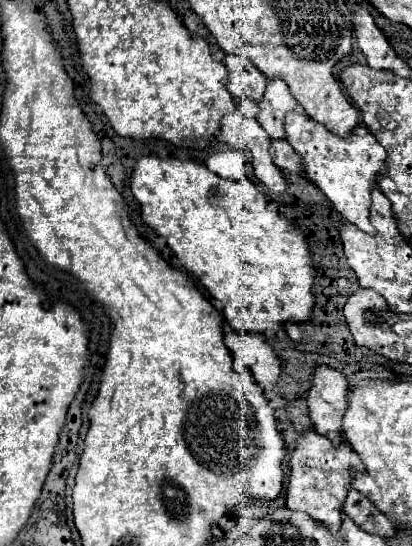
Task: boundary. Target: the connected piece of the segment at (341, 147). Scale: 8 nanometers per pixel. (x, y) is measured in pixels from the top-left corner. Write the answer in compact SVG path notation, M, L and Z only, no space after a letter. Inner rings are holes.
M291 111L285 123L287 141L295 149L295 153L305 161L307 177L325 193L325 197L333 203L333 207L341 213L343 219L357 225L369 235L375 235L375 227L369 221L371 209L371 191L377 187L379 177L387 173L385 165L385 149L377 143L377 139L369 135L349 135L347 139L337 137L325 125L313 121L301 111Z

